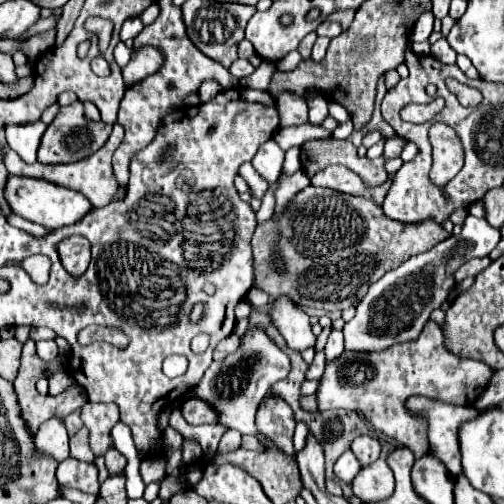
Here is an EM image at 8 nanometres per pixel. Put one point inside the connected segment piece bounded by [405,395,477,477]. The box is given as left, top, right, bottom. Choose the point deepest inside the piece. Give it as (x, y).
(442, 419)

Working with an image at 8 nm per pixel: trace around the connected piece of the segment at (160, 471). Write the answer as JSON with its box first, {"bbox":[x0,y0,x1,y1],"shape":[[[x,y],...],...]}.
{"bbox":[141,455,165,483],"shape":[[[161,455],[143,459],[141,461],[141,477],[145,483],[153,483],[153,481],[165,477],[165,459]]]}

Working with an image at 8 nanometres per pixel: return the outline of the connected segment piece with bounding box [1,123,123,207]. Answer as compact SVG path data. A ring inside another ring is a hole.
M115 123L107 143L99 151L95 151L95 155L89 155L87 159L81 159L81 161L75 161L75 163L57 163L57 165L43 165L43 163L31 163L29 165L11 147L3 145L1 149L3 149L3 163L5 163L9 173L25 175L25 177L37 177L37 179L45 179L45 181L63 185L67 189L83 193L91 201L93 207L105 207L115 199L115 193L117 193L117 181L113 179L113 169L111 169L111 155L119 147L121 139L123 139L123 129L121 129L121 125Z

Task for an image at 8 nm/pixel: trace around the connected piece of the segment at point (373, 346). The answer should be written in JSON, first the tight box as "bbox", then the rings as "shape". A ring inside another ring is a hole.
{"bbox":[345,213,499,351],"shape":[[[469,213],[459,235],[445,239],[433,247],[433,251],[425,251],[407,259],[403,265],[389,271],[369,287],[365,299],[357,305],[357,315],[345,323],[345,349],[381,351],[383,347],[417,339],[423,325],[429,321],[431,311],[447,301],[449,289],[455,283],[455,265],[459,267],[473,257],[487,257],[497,247],[499,239],[499,229],[489,227],[485,219],[473,217]]]}

